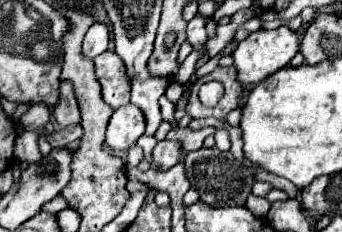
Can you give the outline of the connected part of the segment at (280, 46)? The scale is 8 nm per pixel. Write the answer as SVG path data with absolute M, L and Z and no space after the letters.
M279 26L275 30L259 30L259 32L249 34L245 40L239 42L239 46L235 48L235 52L231 56L233 56L235 68L237 68L239 80L243 84L259 84L269 74L287 66L297 52L299 52L297 32L293 32L289 26Z

